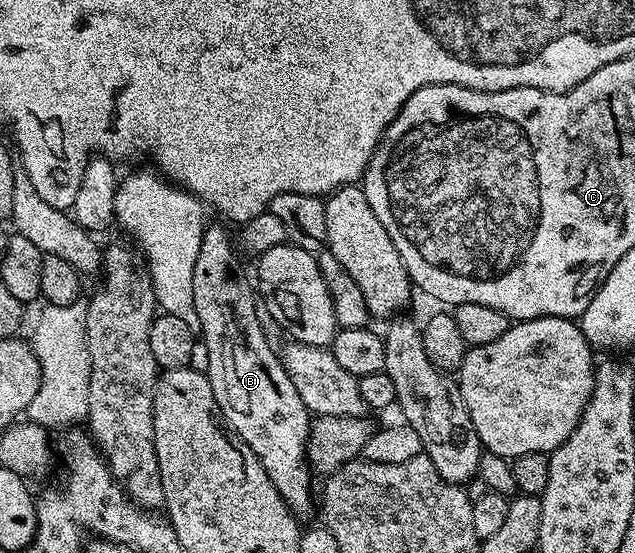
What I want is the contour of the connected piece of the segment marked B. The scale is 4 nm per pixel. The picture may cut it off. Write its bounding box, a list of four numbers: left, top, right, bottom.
[192,225,313,514]

